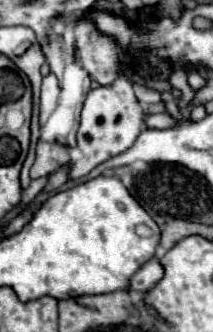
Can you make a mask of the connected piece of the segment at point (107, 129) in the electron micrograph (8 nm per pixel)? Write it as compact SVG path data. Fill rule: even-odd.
M119 77L111 85L91 89L81 111L81 127L77 131L77 143L79 147L83 147L83 157L71 165L71 179L79 179L103 161L127 151L135 143L137 135L145 129L145 117L147 113L137 101L133 87L127 79Z

